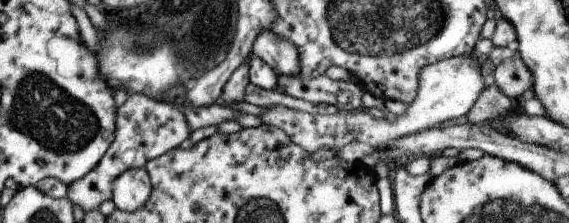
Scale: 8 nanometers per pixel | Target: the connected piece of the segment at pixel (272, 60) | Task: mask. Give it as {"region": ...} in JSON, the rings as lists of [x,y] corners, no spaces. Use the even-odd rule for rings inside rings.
{"region":[[[261,30],[255,36],[250,52],[263,60],[273,72],[279,72],[287,78],[299,77],[297,52],[293,44],[277,38],[270,30]]]}

